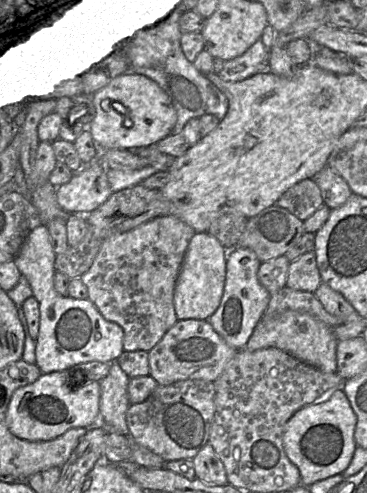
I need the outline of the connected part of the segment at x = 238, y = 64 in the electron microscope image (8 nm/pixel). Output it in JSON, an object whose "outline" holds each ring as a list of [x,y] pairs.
{"outline":[[[258,39],[242,55],[224,61],[224,66],[217,75],[228,82],[242,81],[257,73],[268,71],[268,63],[269,51]]]}

